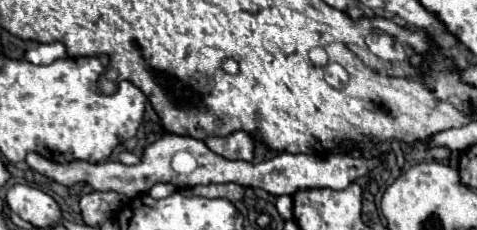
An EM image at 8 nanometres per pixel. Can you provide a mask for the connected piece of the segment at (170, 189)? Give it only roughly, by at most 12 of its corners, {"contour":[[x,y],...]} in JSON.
{"contour":[[157,183],[149,191],[153,199],[175,193],[173,185],[169,183]]}

